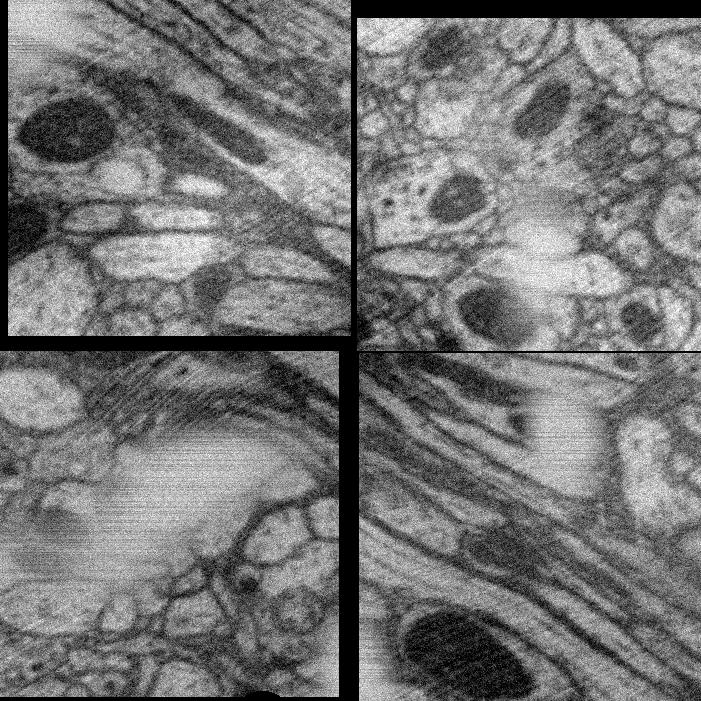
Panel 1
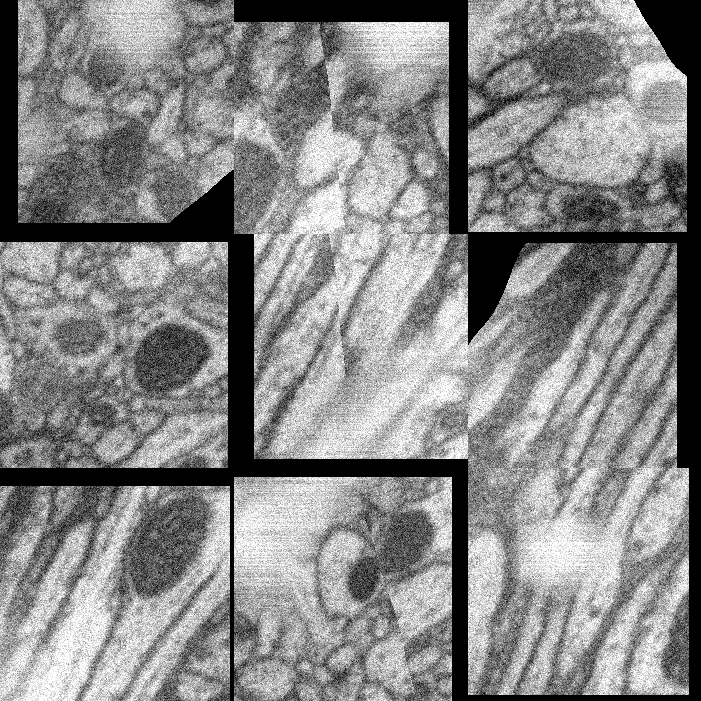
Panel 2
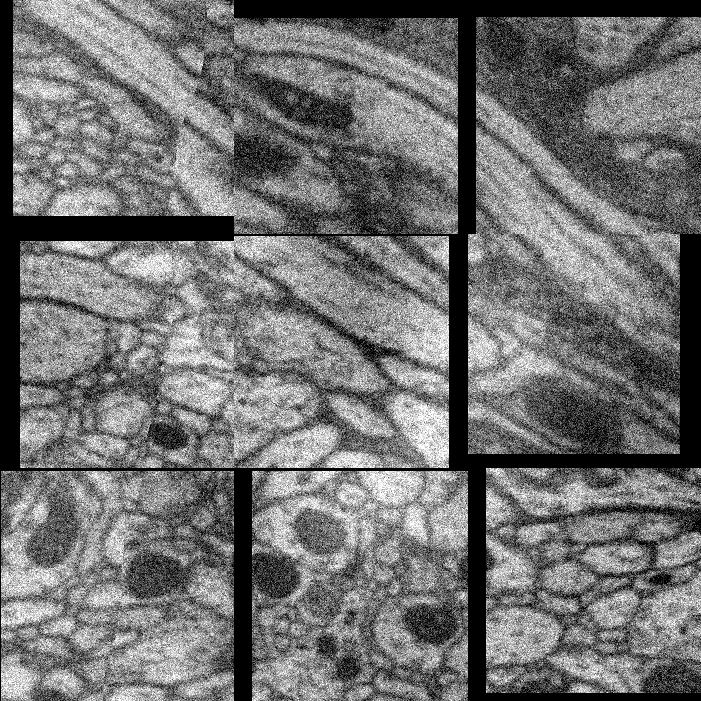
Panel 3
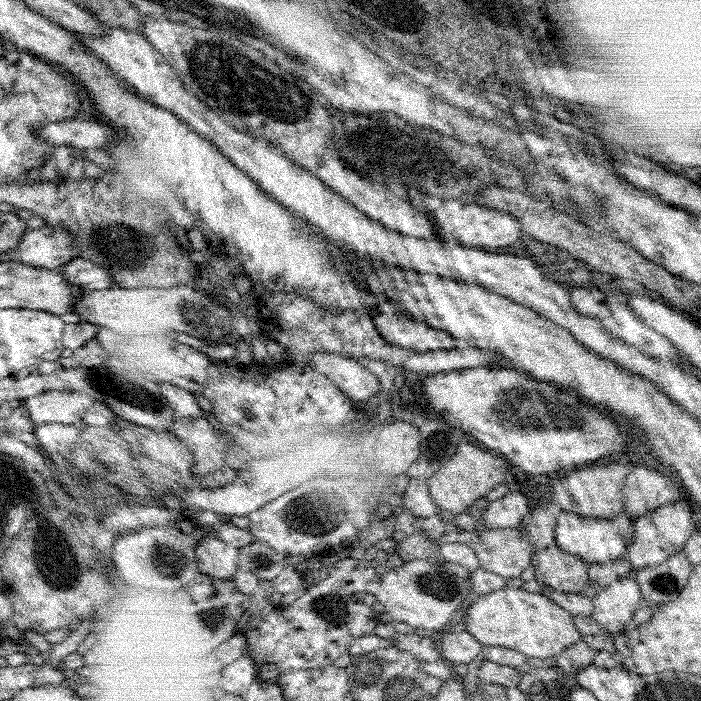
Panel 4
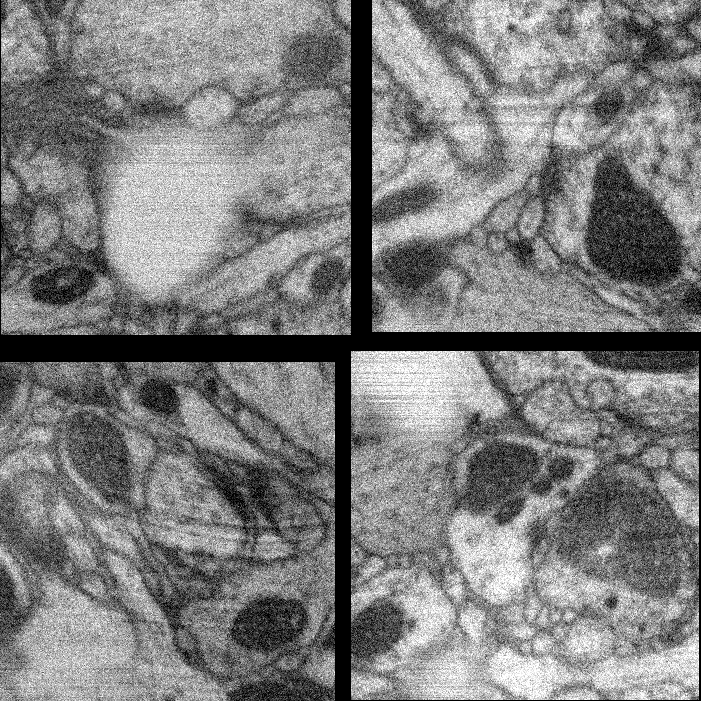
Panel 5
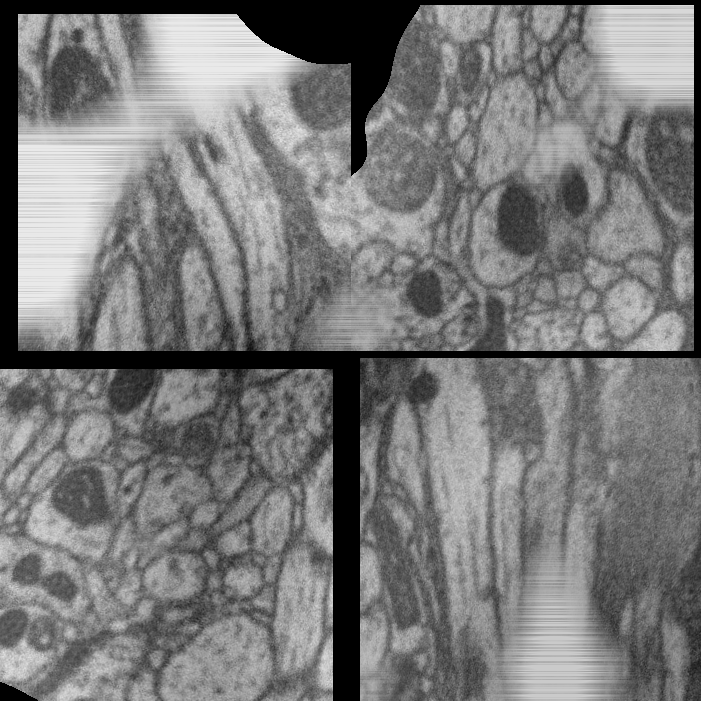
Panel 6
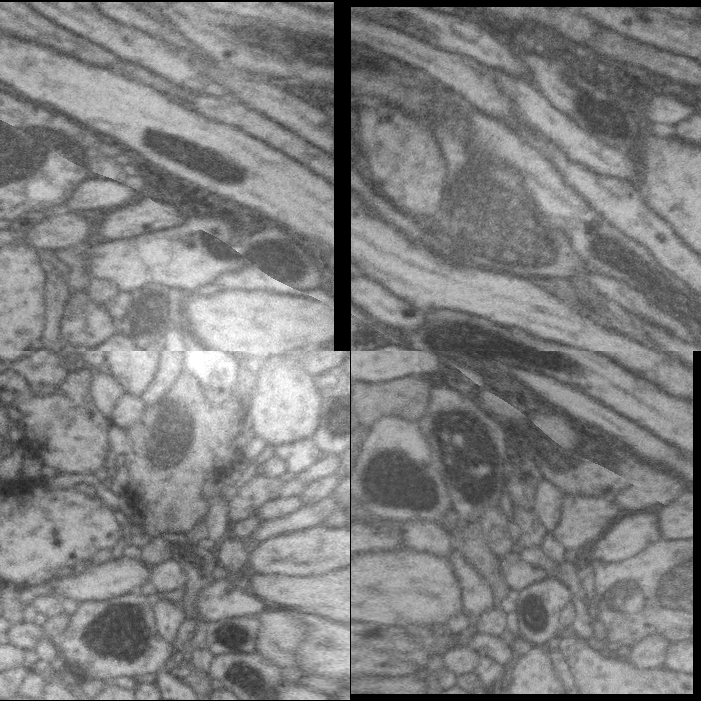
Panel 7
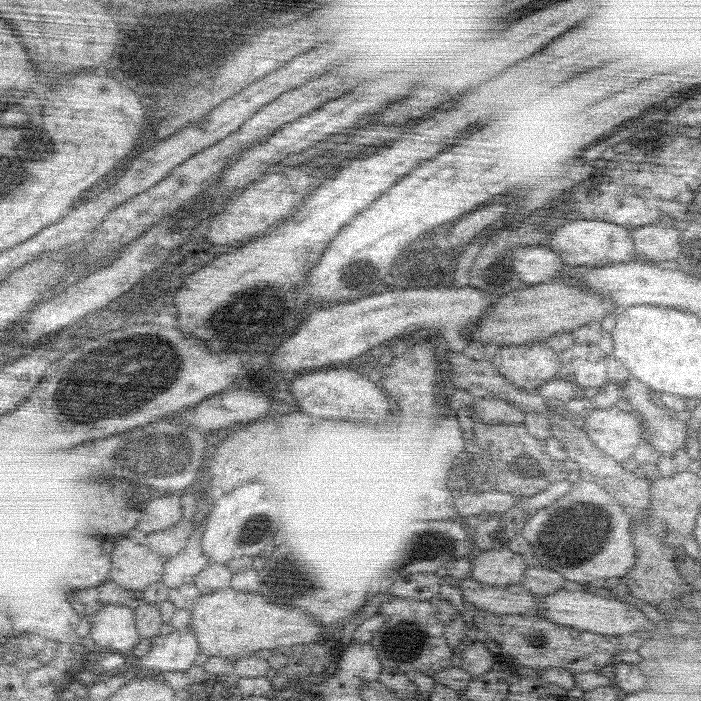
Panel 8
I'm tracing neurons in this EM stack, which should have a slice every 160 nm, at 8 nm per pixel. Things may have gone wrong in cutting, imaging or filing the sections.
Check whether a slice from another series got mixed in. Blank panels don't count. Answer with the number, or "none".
5

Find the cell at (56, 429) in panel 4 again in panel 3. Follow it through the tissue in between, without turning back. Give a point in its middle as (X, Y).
(111, 448)

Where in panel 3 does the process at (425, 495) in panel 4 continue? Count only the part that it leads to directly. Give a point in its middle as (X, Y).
(414, 526)

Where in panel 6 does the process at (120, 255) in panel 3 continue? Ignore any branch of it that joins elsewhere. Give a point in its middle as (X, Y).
(365, 583)

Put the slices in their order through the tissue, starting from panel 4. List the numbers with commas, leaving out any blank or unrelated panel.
4, 3, 6, 8, 2, 1, 7

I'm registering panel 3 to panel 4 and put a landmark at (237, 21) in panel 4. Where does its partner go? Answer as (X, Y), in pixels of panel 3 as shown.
(242, 76)

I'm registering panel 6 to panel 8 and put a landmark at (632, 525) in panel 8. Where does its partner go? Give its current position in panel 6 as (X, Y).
(62, 562)

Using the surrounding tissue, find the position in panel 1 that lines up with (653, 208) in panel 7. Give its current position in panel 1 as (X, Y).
(649, 548)

